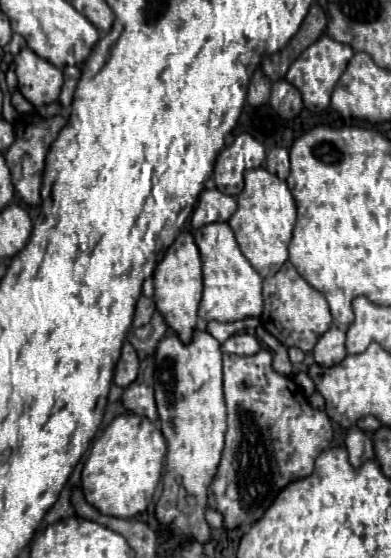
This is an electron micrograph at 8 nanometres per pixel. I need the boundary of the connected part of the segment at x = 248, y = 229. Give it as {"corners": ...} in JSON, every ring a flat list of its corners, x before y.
{"corners":[[254,168,244,172,244,190,238,196,238,210,228,220,236,234,236,242,248,262,260,276,272,276,288,260,288,242,296,222,296,204,284,180,266,172,266,168]]}

